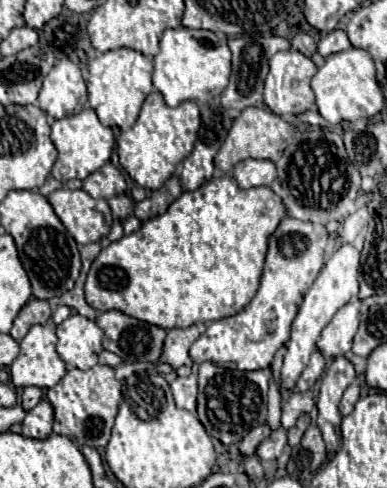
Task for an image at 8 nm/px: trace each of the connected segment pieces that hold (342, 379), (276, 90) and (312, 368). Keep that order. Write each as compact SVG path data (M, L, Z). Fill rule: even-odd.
M337 356L331 360L331 364L325 372L325 378L321 380L319 398L317 398L317 408L319 408L317 424L323 432L323 440L325 440L329 452L337 452L337 444L341 444L339 402L341 402L345 388L355 378L357 378L357 374L355 374L351 360L345 356Z
M297 50L277 52L269 60L269 74L265 78L263 100L265 100L267 108L271 112L279 114L279 116L285 116L285 114L303 114L303 112L311 110L315 106L315 100L313 100L313 90L311 90L309 82L311 82L311 78L313 78L315 72L317 72L317 66L305 54L301 54Z
M313 352L307 368L301 372L301 376L299 376L299 380L295 382L295 386L291 388L291 392L307 392L307 390L311 390L313 384L317 382L317 378L323 374L325 362L327 362L327 360L325 360L319 352Z

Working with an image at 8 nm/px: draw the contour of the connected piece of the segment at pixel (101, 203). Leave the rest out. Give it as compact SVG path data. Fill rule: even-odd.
M69 188L51 192L47 200L77 244L99 242L109 234L111 210L105 200L95 200L85 190Z

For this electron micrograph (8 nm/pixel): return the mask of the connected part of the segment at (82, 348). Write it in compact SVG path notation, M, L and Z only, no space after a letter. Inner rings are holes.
M71 314L57 326L57 338L57 354L61 360L79 370L93 368L103 352L101 328L79 314Z

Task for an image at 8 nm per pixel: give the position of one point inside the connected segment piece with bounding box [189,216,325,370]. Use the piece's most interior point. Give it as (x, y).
(247, 341)

